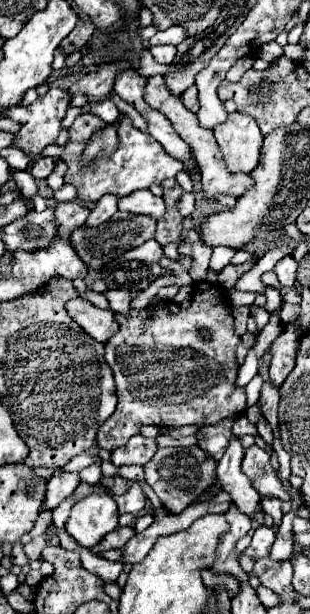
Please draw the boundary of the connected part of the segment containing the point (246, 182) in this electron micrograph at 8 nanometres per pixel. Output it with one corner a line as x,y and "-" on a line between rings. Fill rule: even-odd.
154,75
154,77
148,79
146,89
144,89
144,99
146,99
152,107
160,109
160,111
170,119
172,127
176,129
176,133
190,145
190,149
192,149
192,153
194,153
194,157
196,157
196,161
198,161
198,165
200,165
202,191
204,191
204,195
206,195
208,199
216,199
218,195
234,195
234,197
240,197
242,193
246,193
246,189
250,189
250,187
254,185
254,179
252,179
250,175
244,175
244,173
228,175
228,169
224,167
222,151
220,151
220,147
218,147
218,143
216,143
214,133
212,133
210,129
200,127
196,115
194,115
192,111
188,111
188,109
180,103
180,97
178,97
178,95
174,95
174,93
168,91
164,77

